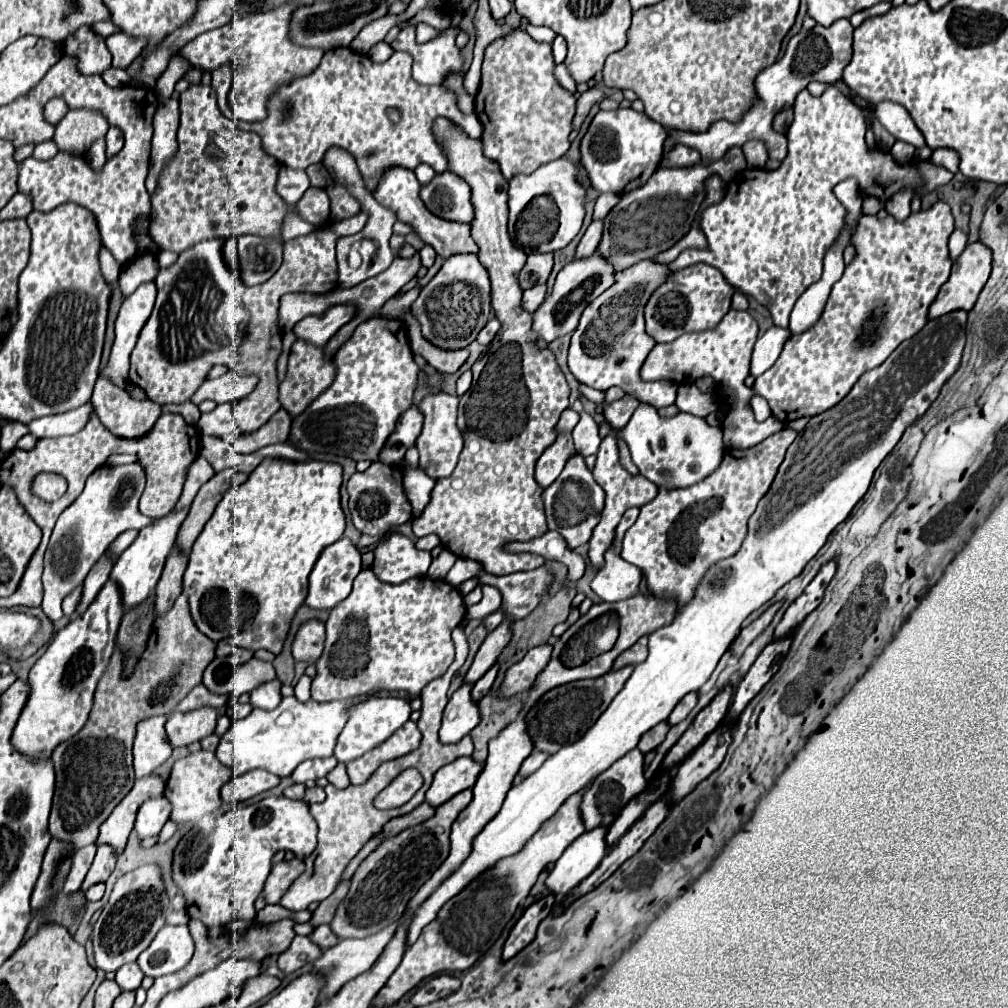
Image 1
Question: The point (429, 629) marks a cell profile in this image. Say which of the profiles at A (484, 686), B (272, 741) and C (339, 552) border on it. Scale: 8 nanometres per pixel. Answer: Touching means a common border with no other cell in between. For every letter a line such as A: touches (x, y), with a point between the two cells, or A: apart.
A: apart
B: touches (339, 699)
C: touches (348, 594)

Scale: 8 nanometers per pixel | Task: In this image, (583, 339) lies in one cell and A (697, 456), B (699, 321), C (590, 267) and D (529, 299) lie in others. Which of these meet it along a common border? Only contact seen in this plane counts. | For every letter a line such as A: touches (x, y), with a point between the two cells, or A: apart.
A: touches (649, 404)
B: touches (645, 307)
C: touches (594, 299)
D: apart

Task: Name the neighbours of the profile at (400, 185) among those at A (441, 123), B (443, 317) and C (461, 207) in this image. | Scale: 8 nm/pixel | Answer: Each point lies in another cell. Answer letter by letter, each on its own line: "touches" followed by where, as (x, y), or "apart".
A: touches (473, 238)
B: touches (461, 252)
C: touches (435, 213)

